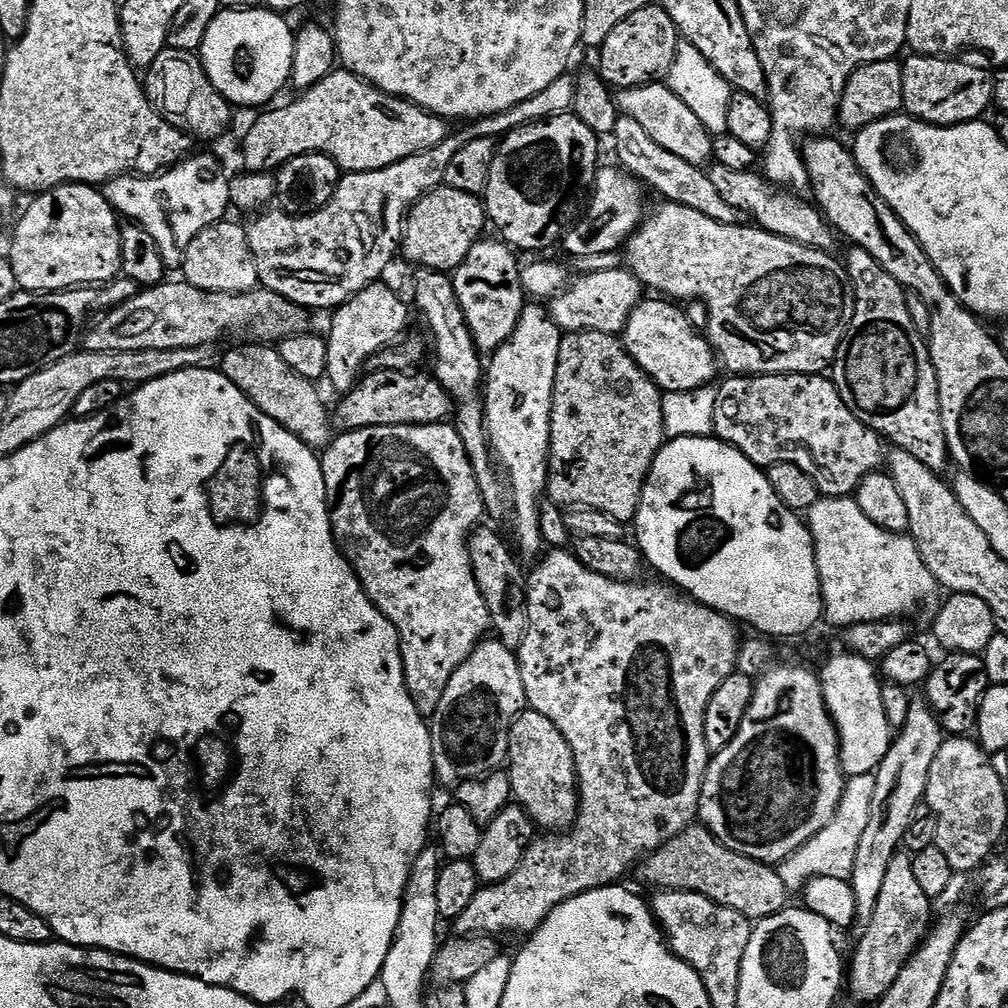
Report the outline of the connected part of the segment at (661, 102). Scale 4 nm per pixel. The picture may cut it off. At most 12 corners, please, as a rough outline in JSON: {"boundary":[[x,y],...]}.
{"boundary":[[667,83],[615,93],[662,150],[697,168],[713,136]]}

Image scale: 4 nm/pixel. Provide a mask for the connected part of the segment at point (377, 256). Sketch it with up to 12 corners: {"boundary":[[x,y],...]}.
{"boundary":[[565,74],[382,170],[309,216],[257,215],[260,284],[339,308],[401,251],[410,210],[466,142],[571,113]]}

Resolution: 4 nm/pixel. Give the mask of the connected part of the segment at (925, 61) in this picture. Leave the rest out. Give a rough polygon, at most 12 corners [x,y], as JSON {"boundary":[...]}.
{"boundary":[[909,55],[903,111],[970,124],[993,107],[993,73],[964,58]]}

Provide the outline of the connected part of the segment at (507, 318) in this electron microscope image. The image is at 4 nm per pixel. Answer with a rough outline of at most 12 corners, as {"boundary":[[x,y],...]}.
{"boundary":[[481,238],[451,273],[484,354],[514,334],[526,303],[517,253]]}

